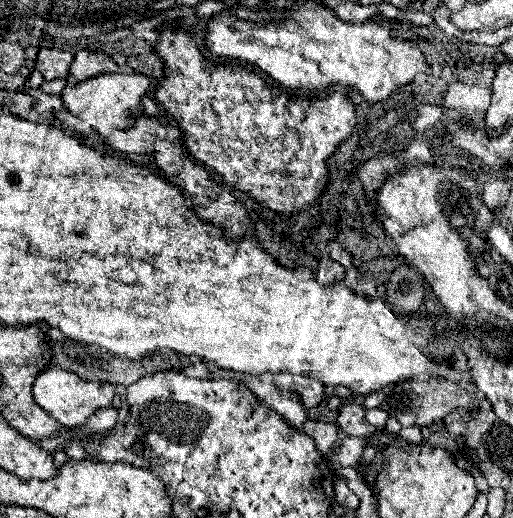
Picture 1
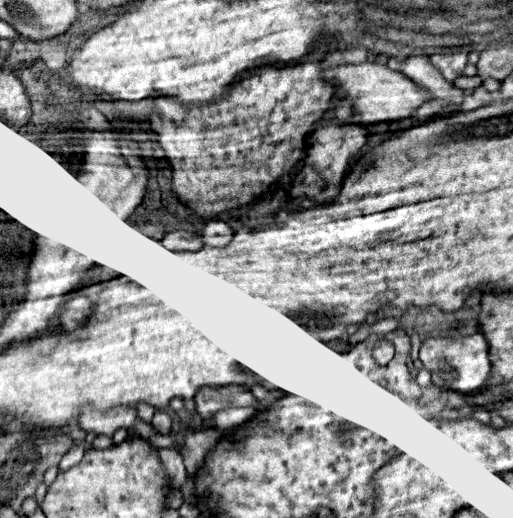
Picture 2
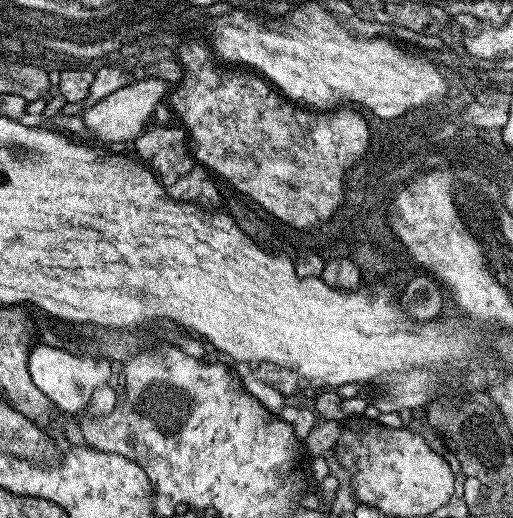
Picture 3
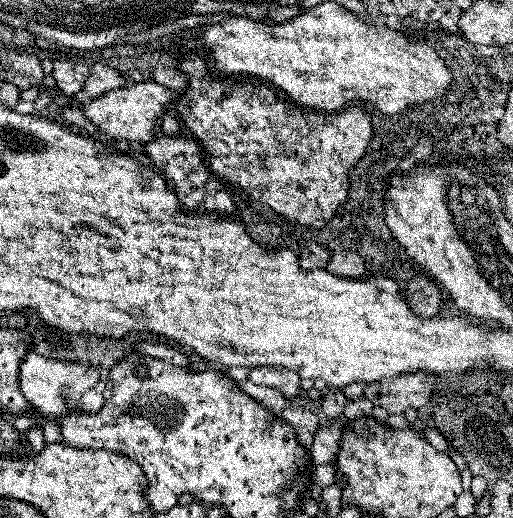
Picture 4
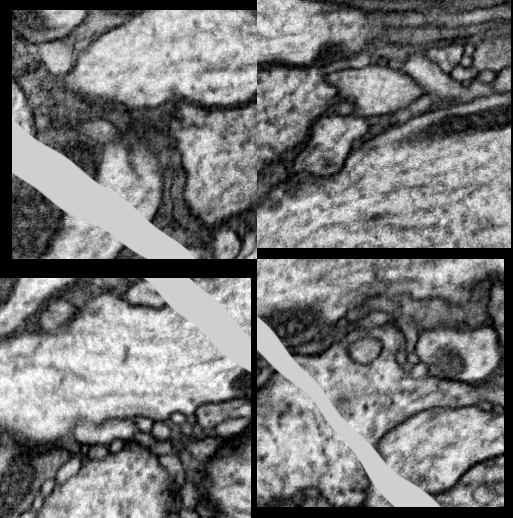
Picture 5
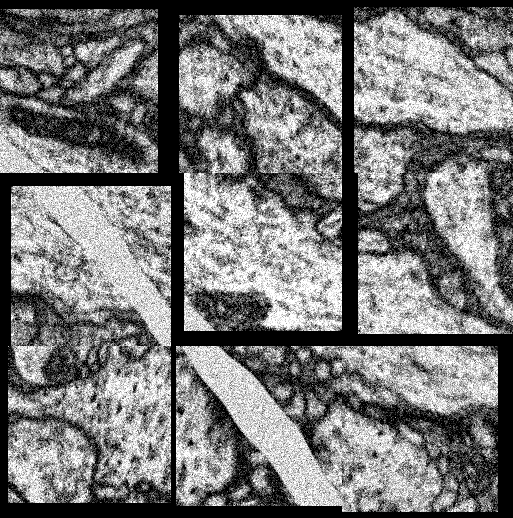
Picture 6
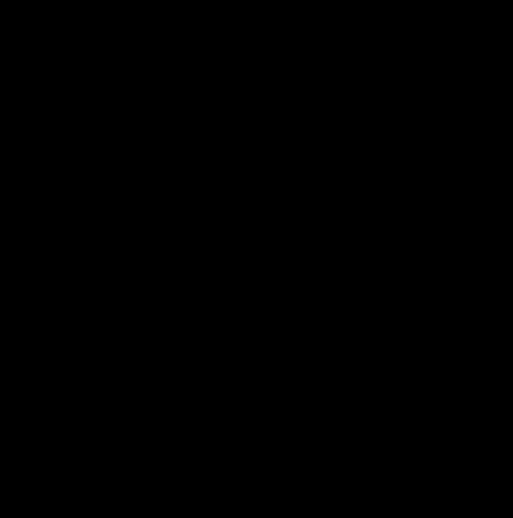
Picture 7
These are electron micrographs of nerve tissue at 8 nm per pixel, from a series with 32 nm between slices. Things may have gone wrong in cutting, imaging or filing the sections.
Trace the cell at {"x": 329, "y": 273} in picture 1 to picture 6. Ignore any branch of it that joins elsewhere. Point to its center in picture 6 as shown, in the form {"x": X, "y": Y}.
{"x": 331, "y": 225}

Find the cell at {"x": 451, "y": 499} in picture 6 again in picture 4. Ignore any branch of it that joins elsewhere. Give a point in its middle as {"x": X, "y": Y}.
{"x": 465, "y": 507}

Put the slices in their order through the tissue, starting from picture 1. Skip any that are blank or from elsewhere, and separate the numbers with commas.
1, 3, 4, 2, 5, 6

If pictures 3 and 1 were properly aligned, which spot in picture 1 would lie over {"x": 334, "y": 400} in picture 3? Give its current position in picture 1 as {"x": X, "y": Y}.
{"x": 356, "y": 412}

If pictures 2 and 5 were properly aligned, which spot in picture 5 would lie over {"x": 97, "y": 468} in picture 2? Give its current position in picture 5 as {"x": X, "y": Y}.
{"x": 95, "y": 480}

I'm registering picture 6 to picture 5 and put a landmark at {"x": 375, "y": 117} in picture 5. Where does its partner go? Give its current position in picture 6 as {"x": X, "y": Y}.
{"x": 191, "y": 119}

